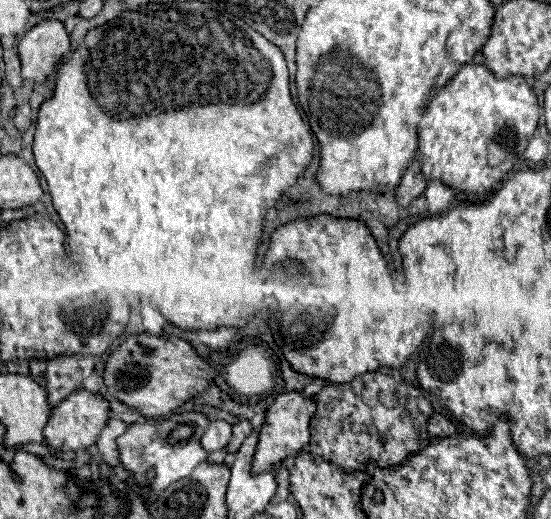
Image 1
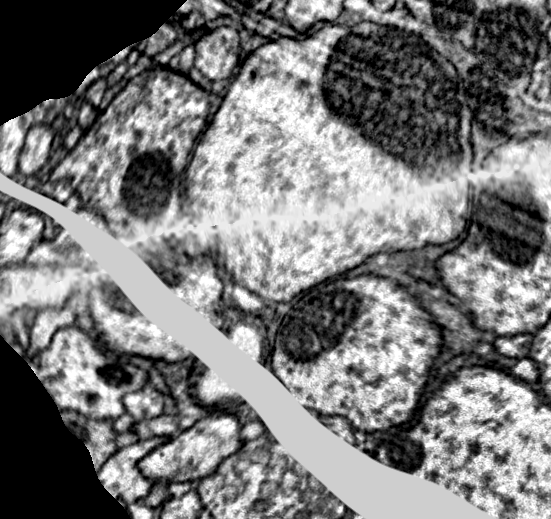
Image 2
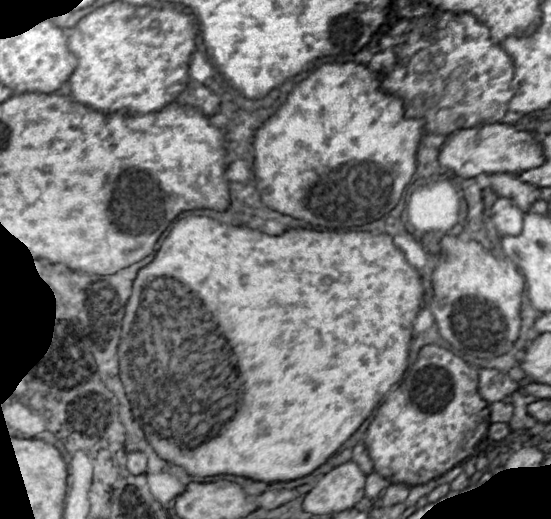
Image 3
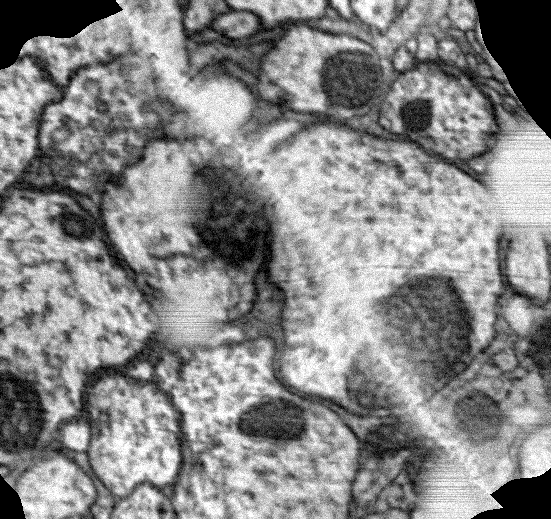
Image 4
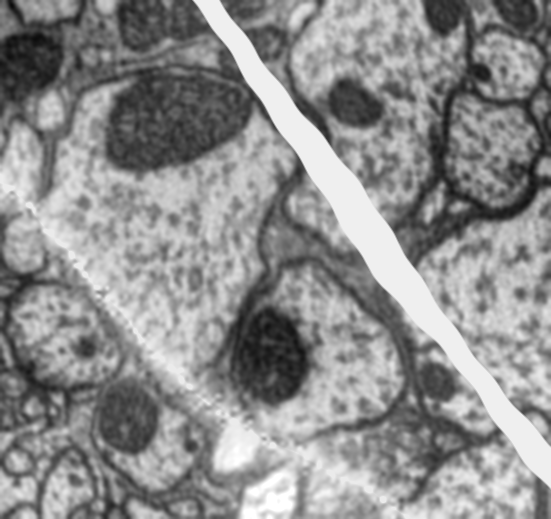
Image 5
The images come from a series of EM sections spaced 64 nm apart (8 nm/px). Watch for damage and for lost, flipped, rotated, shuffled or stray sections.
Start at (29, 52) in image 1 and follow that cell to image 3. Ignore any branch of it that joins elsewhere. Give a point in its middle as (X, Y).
(205, 503)

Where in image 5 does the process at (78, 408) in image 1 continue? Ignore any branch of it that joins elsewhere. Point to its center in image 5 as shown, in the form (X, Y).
(72, 482)

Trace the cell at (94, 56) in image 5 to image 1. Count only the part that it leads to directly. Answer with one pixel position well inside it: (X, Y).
(91, 7)

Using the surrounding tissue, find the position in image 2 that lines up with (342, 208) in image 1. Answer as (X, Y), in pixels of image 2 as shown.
(445, 300)

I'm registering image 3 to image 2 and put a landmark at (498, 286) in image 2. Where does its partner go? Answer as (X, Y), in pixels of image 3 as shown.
(174, 161)

